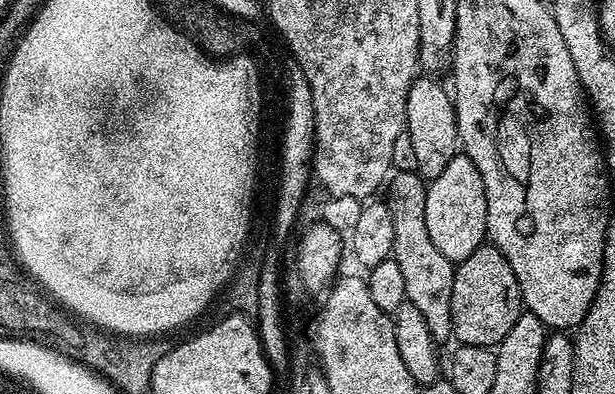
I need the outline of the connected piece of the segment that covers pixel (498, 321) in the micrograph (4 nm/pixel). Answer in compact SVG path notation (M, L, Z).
M490 242L479 245L469 258L455 264L453 302L451 303L451 331L459 344L485 346L494 349L509 334L513 322L525 311L521 290L513 274L513 266Z

